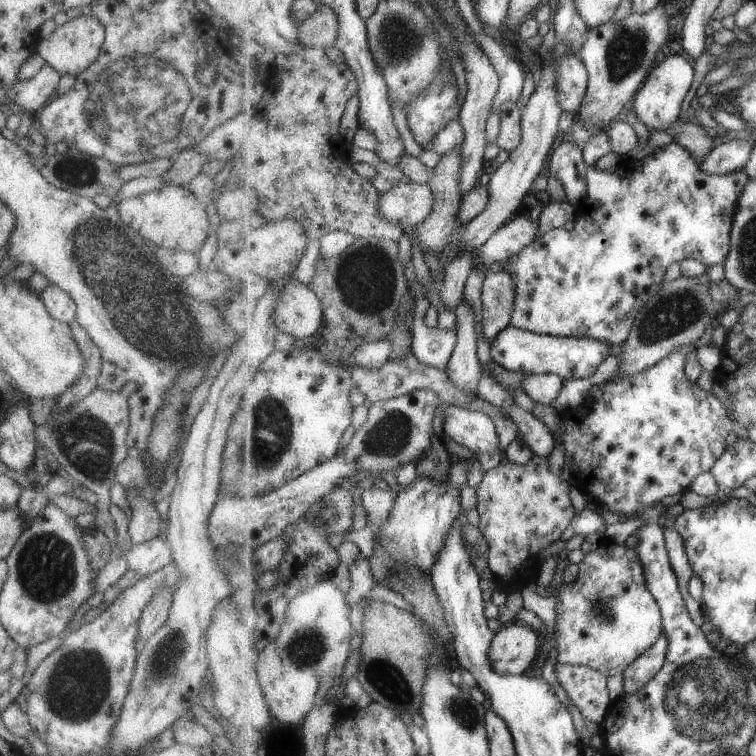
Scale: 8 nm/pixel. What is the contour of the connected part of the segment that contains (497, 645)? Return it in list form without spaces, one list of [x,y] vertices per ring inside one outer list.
[[[514,620],[496,632],[491,644],[491,664],[499,674],[520,675],[531,668],[541,650],[542,634],[525,622]]]

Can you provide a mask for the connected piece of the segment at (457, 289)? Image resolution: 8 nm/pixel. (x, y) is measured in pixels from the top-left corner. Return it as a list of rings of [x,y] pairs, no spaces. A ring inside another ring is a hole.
[[[465,250],[459,252],[455,260],[445,268],[446,274],[441,283],[440,299],[448,310],[454,311],[459,302],[465,300],[465,287],[473,267],[473,256],[469,250]]]

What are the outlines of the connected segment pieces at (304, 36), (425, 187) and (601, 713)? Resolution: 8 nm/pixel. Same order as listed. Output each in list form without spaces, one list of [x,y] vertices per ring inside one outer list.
[[[322,4],[299,28],[299,44],[309,48],[333,48],[339,38],[340,22],[332,6]]]
[[[403,179],[396,183],[391,192],[382,194],[379,214],[409,231],[429,218],[435,208],[435,199],[429,184]]]
[[[561,662],[556,664],[555,672],[558,684],[570,697],[571,703],[579,709],[585,719],[595,722],[601,728],[613,703],[611,696],[609,696],[607,675],[585,665],[561,664]]]

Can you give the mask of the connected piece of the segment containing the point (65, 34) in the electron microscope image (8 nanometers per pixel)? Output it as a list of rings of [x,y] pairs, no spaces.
[[[91,14],[80,15],[63,25],[56,25],[47,38],[38,38],[35,53],[60,75],[71,74],[76,77],[79,72],[87,70],[87,66],[91,66],[91,63],[95,62],[104,37],[103,26],[99,24],[97,18],[93,18]]]

